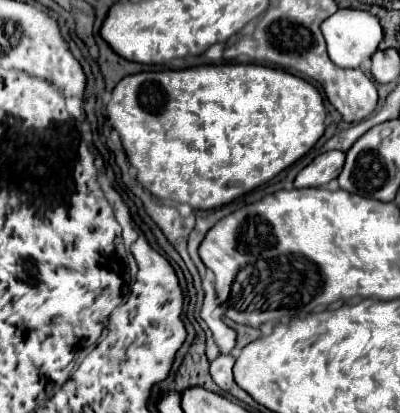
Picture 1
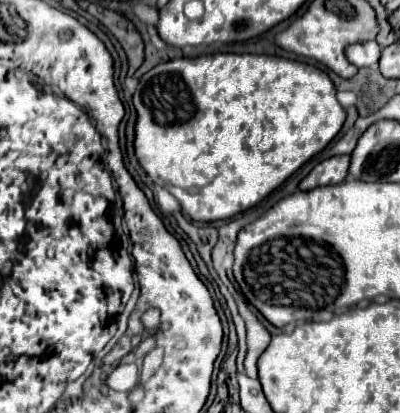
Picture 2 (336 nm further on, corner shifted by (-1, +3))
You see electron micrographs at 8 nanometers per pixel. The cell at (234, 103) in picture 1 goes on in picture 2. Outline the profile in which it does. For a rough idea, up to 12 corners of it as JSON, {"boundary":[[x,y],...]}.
{"boundary":[[214,53],[140,77],[134,149],[194,221],[342,129],[318,67]]}

